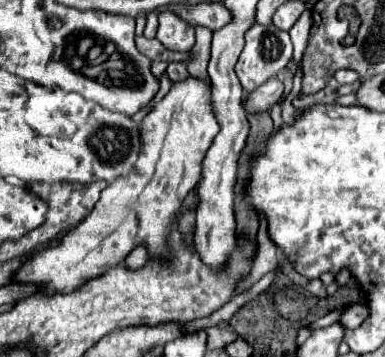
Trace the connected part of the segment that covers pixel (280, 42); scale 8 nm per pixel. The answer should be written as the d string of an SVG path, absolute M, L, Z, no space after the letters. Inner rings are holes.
M253 25L245 33L245 47L235 65L243 91L251 93L261 83L287 67L293 55L289 33L273 25Z

